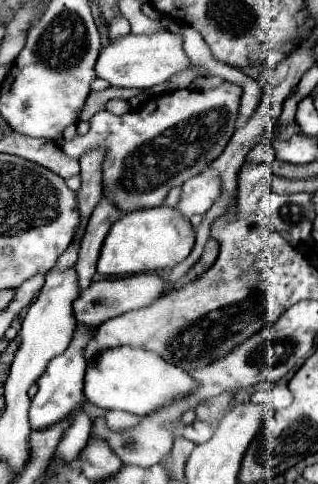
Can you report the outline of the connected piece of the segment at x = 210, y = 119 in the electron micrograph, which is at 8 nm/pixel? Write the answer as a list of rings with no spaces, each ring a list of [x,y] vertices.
[[[225,81],[223,85],[209,91],[179,89],[155,95],[147,99],[147,105],[143,105],[143,109],[129,111],[121,117],[111,115],[107,111],[99,111],[91,117],[91,129],[87,135],[75,135],[73,139],[63,139],[63,151],[69,157],[79,159],[83,151],[89,151],[93,147],[105,147],[107,159],[103,163],[103,189],[109,193],[111,201],[125,213],[161,207],[171,187],[183,185],[187,179],[201,173],[223,153],[227,141],[231,139],[237,127],[239,99],[241,99],[241,87]]]

